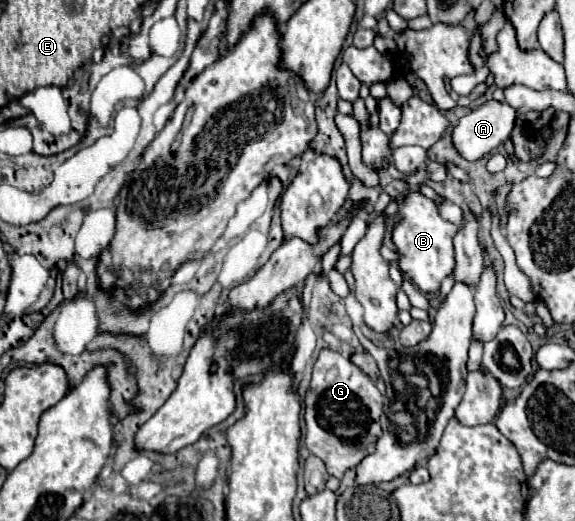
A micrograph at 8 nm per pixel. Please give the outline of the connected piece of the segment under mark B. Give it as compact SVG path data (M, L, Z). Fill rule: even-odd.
M409 190L397 196L399 198L399 212L403 214L403 222L393 228L393 242L397 250L401 252L401 272L413 280L413 284L421 292L437 292L443 278L453 272L455 260L453 260L453 236L459 230L455 224L443 220L435 208L435 202L425 198L423 194ZM407 196L405 202L401 198Z

